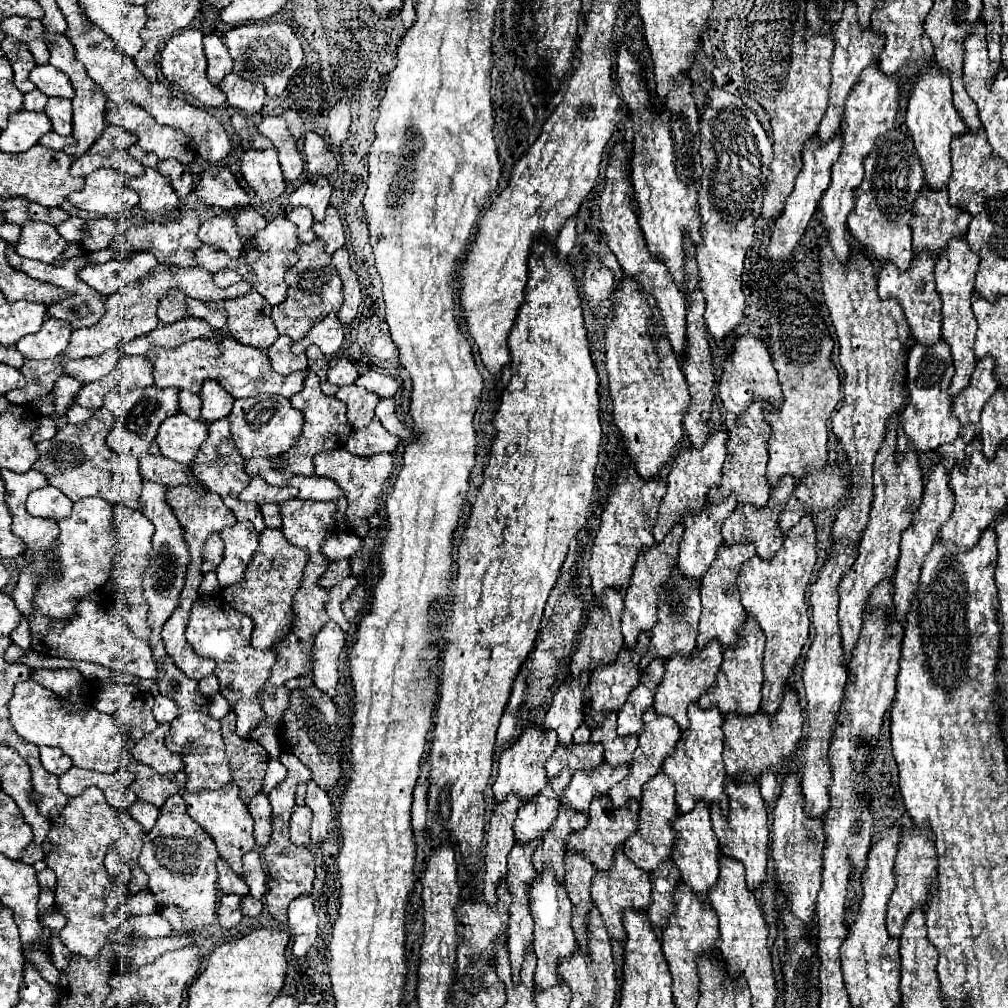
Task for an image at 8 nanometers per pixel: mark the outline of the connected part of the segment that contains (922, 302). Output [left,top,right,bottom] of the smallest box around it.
[879,252,941,344]

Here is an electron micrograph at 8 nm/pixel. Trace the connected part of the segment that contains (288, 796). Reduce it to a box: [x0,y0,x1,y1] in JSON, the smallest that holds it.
[263,752,315,922]

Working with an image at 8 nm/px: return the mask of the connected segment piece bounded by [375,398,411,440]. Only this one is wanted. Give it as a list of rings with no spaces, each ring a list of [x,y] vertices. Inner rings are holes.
[[[389,398],[389,400],[381,400],[375,408],[375,416],[381,420],[381,424],[395,436],[399,436],[401,440],[409,440],[411,438],[411,432],[401,424],[401,420],[397,418],[395,414],[395,400]]]

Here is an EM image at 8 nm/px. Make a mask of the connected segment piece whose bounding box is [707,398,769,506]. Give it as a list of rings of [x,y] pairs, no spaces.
[[[757,398],[747,412],[735,418],[737,426],[729,430],[727,438],[727,460],[723,464],[723,478],[719,488],[713,488],[707,496],[711,504],[723,502],[729,494],[737,496],[737,502],[751,502],[755,506],[765,506],[769,500],[769,482],[765,480],[767,466],[767,440],[769,440],[769,424],[763,420],[763,400]]]

